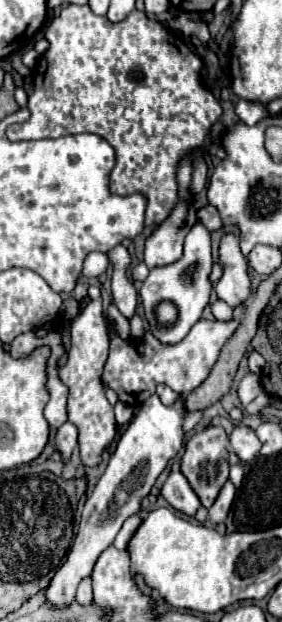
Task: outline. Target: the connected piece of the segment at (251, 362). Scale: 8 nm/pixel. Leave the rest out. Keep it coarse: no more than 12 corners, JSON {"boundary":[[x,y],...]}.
{"boundary":[[253,350],[248,356],[251,372],[261,374],[265,359]]}

